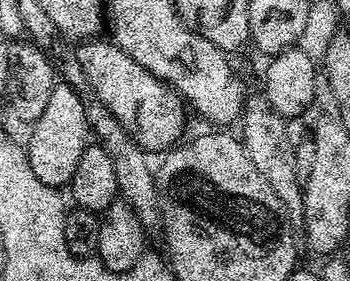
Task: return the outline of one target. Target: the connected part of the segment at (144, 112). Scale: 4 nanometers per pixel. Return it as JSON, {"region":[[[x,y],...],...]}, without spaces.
{"region":[[[102,39],[84,40],[74,48],[76,58],[80,62],[80,70],[84,70],[84,78],[88,82],[93,99],[98,100],[108,110],[108,114],[112,114],[112,118],[120,122],[120,126],[124,126],[126,133],[143,152],[162,154],[175,147],[183,139],[182,131],[186,128],[186,101],[178,95],[175,88],[162,80],[157,80],[148,70],[144,70],[140,62],[128,58],[128,54],[124,54],[124,50],[120,50],[117,44],[109,39]]]}

